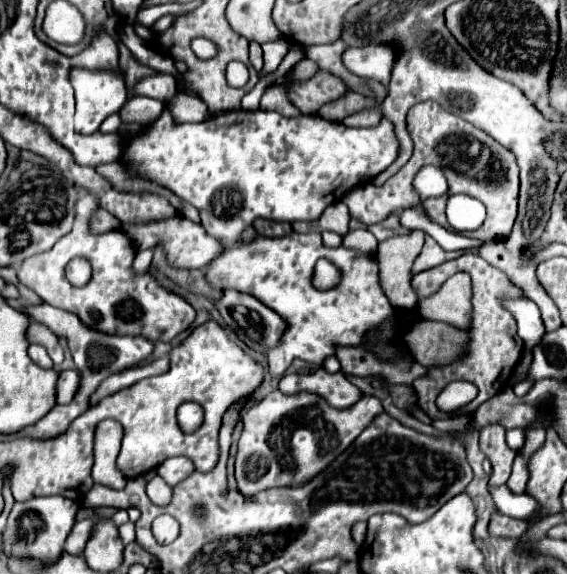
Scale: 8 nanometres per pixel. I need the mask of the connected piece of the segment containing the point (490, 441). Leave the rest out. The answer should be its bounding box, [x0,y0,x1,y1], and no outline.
[480,423,516,487]

